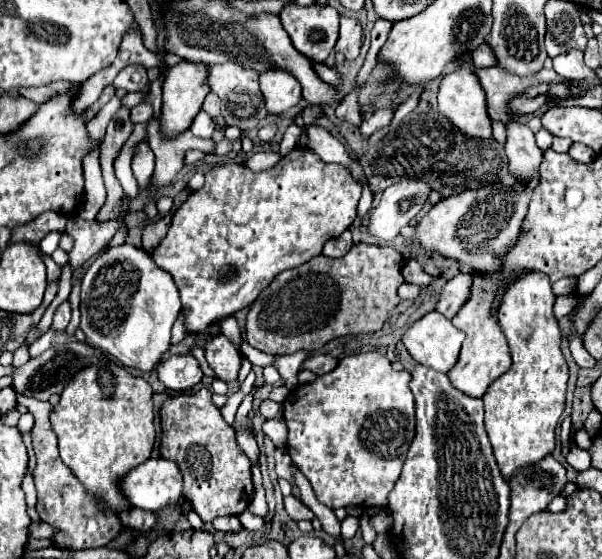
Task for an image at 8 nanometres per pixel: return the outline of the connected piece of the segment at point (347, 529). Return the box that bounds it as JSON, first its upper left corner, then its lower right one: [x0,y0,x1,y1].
[341,517,359,539]

